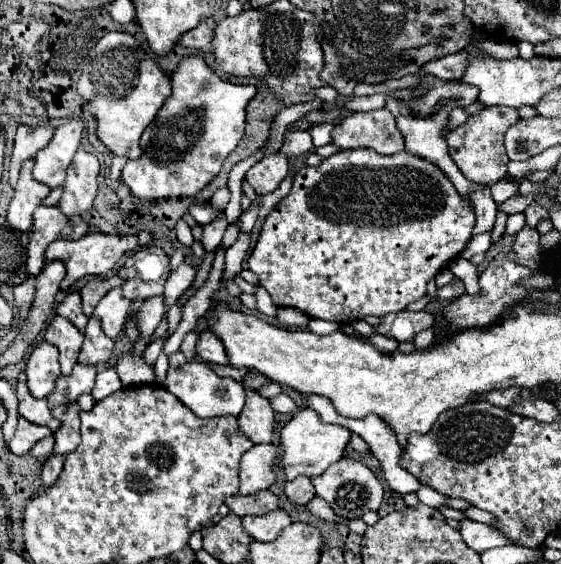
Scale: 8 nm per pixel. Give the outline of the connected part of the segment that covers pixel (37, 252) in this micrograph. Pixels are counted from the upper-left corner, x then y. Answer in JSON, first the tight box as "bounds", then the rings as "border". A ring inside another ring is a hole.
{"bounds":[26,206,88,276],"border":[[[38,206],[34,212],[34,230],[28,244],[28,262],[26,274],[36,276],[44,266],[44,252],[50,242],[68,238],[76,240],[88,232],[88,224],[82,218],[76,218],[76,224],[68,220],[58,206]]]}

